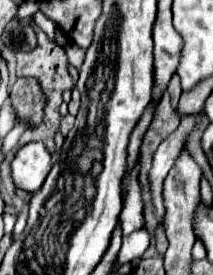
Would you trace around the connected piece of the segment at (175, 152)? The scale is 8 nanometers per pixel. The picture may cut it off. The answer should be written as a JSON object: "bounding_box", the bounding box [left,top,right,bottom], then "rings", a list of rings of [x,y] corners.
{"bounding_box":[149,115,195,219],"rings":[[[181,115],[181,123],[179,127],[173,131],[173,135],[169,135],[159,149],[153,155],[153,167],[149,173],[151,179],[151,189],[153,189],[153,205],[155,205],[155,213],[159,219],[163,219],[163,201],[161,201],[161,191],[163,191],[163,179],[167,177],[167,173],[171,171],[171,167],[175,165],[177,157],[181,155],[187,135],[193,131],[195,127],[195,115]]]}

